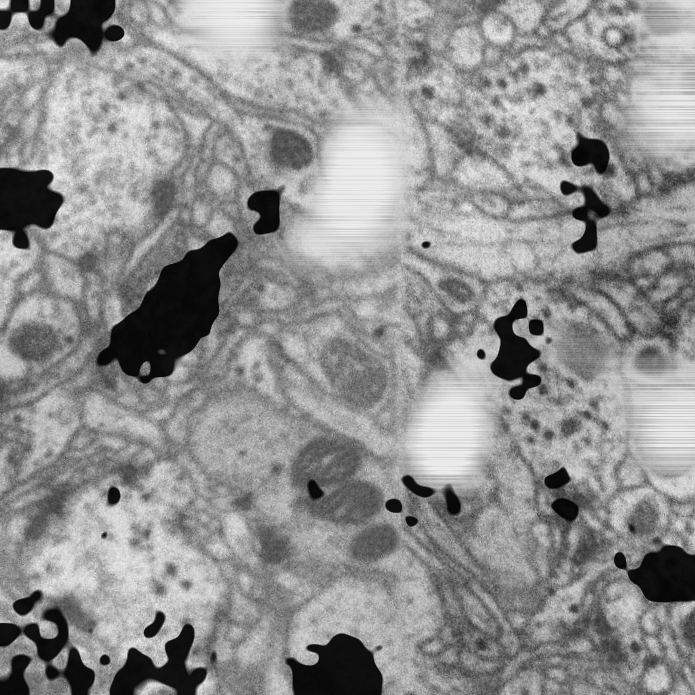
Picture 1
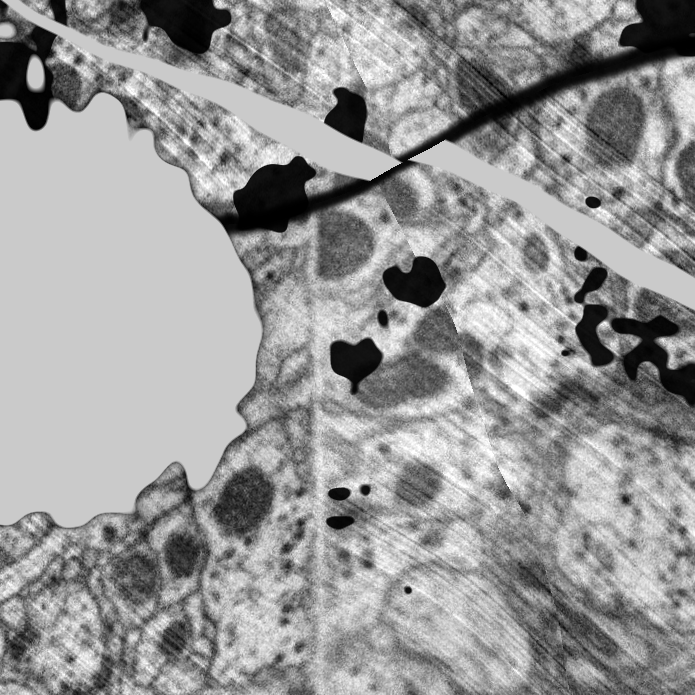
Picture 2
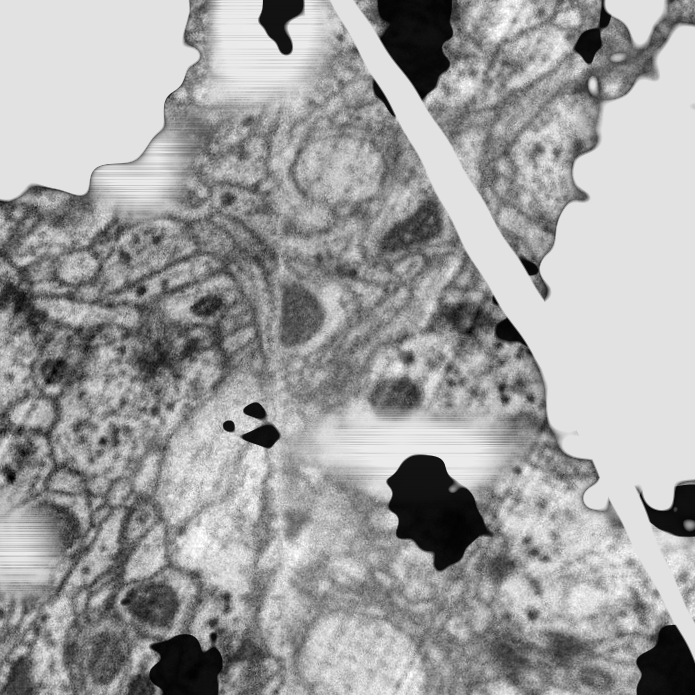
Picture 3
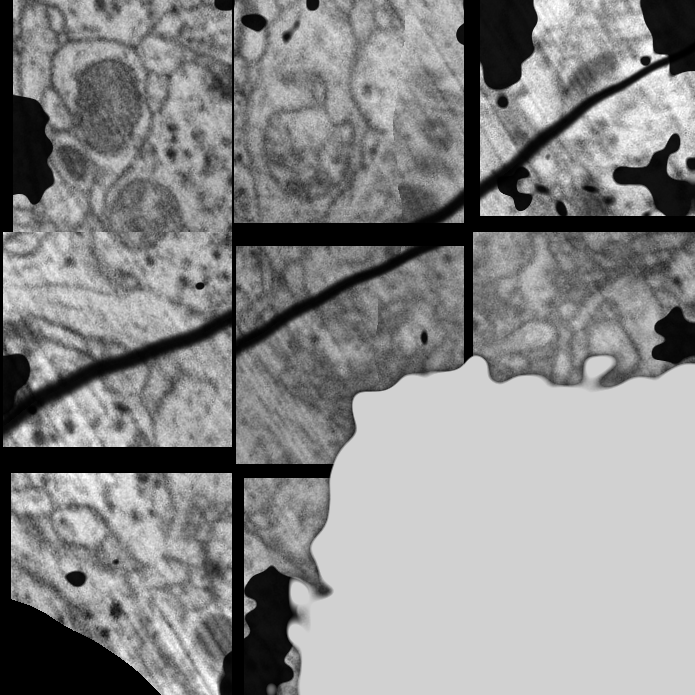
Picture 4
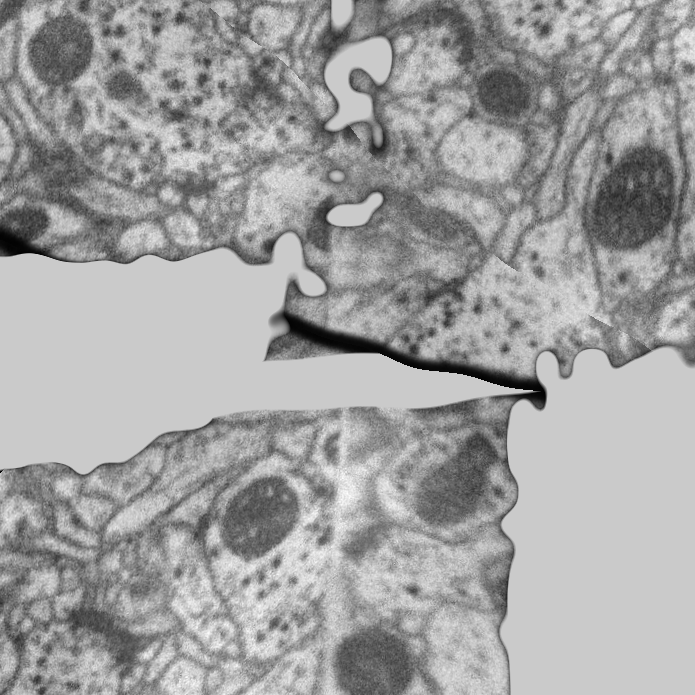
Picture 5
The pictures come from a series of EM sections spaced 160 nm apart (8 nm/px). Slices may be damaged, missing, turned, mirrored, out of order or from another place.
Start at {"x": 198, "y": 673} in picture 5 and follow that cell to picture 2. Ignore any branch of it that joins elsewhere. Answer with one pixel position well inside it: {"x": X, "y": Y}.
{"x": 174, "y": 680}

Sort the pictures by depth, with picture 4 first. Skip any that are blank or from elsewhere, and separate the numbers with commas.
4, 1, 3, 2, 5

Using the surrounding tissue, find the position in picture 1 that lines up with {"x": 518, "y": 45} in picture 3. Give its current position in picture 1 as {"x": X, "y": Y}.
{"x": 187, "y": 51}

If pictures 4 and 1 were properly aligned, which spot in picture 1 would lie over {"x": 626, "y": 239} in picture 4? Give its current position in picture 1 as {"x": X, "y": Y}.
{"x": 102, "y": 492}

